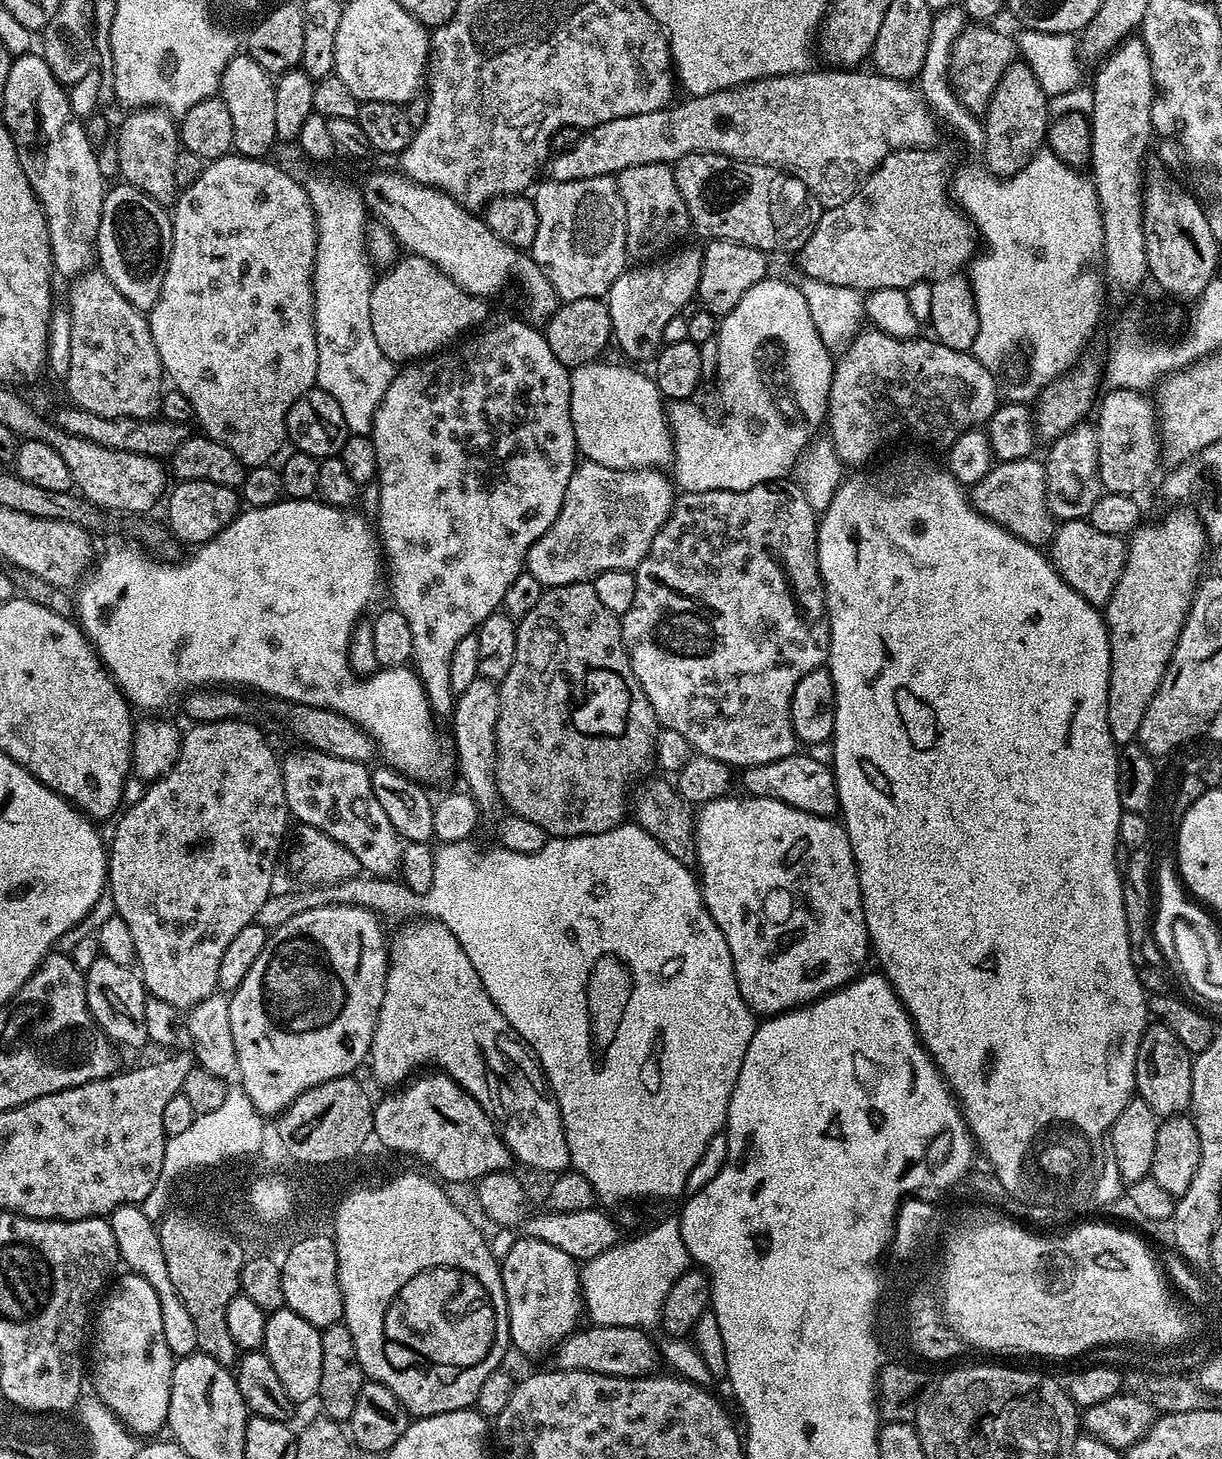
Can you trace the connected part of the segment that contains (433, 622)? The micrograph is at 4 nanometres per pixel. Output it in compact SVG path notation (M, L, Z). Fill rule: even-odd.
M508 320L505 324L496 324L488 329L485 327L469 335L459 345L461 348L457 352L441 350L427 358L405 363L401 367L404 369L401 372L399 369L393 375L378 410L372 416L370 435L374 442L378 485L380 484L375 523L378 525L382 560L386 565L386 580L387 583L388 580L392 583L391 603L403 614L406 622L410 622L410 634L414 634L411 663L428 696L432 714L437 718L452 715L454 693L450 686L450 658L454 654L454 646L458 646L462 638L473 635L480 624L486 622L486 618L490 618L490 614L494 614L503 605L506 590L510 590L510 582L514 582L514 578L525 571L530 546L534 546L534 542L550 530L554 518L558 518L562 502L566 498L566 486L570 486L570 478L578 463L576 435L570 414L572 377L569 369L564 368L558 358L554 358L554 350L550 350L543 331L521 320Z

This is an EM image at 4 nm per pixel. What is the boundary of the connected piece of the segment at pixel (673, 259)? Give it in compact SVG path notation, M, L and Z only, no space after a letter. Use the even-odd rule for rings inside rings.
M699 247L683 248L655 262L629 267L610 286L606 303L610 310L614 344L629 356L629 361L655 361L664 344L663 330L666 324L680 315L683 306L697 295L704 253Z

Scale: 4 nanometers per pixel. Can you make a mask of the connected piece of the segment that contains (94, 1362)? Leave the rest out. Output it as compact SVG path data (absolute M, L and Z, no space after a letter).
M124 1274L116 1289L110 1292L99 1301L94 1316L96 1337L90 1340L90 1388L92 1384L94 1395L129 1432L140 1438L152 1438L168 1423L174 1363L170 1346L166 1346L162 1334L158 1294L154 1294L154 1286L150 1286L146 1278L135 1274Z

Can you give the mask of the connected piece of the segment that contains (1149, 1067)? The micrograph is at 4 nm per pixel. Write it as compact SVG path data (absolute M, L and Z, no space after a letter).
M1152 1022L1140 1039L1140 1054L1136 1070L1136 1092L1149 1104L1157 1118L1171 1118L1189 1111L1192 1103L1193 1053L1187 1052L1165 1024Z

